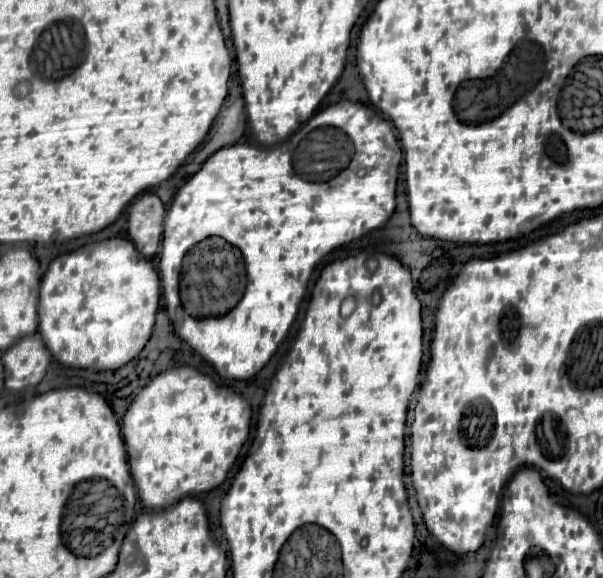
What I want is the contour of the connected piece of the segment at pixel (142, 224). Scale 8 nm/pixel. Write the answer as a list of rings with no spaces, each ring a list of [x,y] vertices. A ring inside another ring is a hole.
[[[145,192],[141,194],[129,210],[127,216],[127,232],[137,246],[137,250],[145,256],[151,258],[155,256],[163,232],[163,216],[165,216],[165,206],[159,200],[159,196]]]

